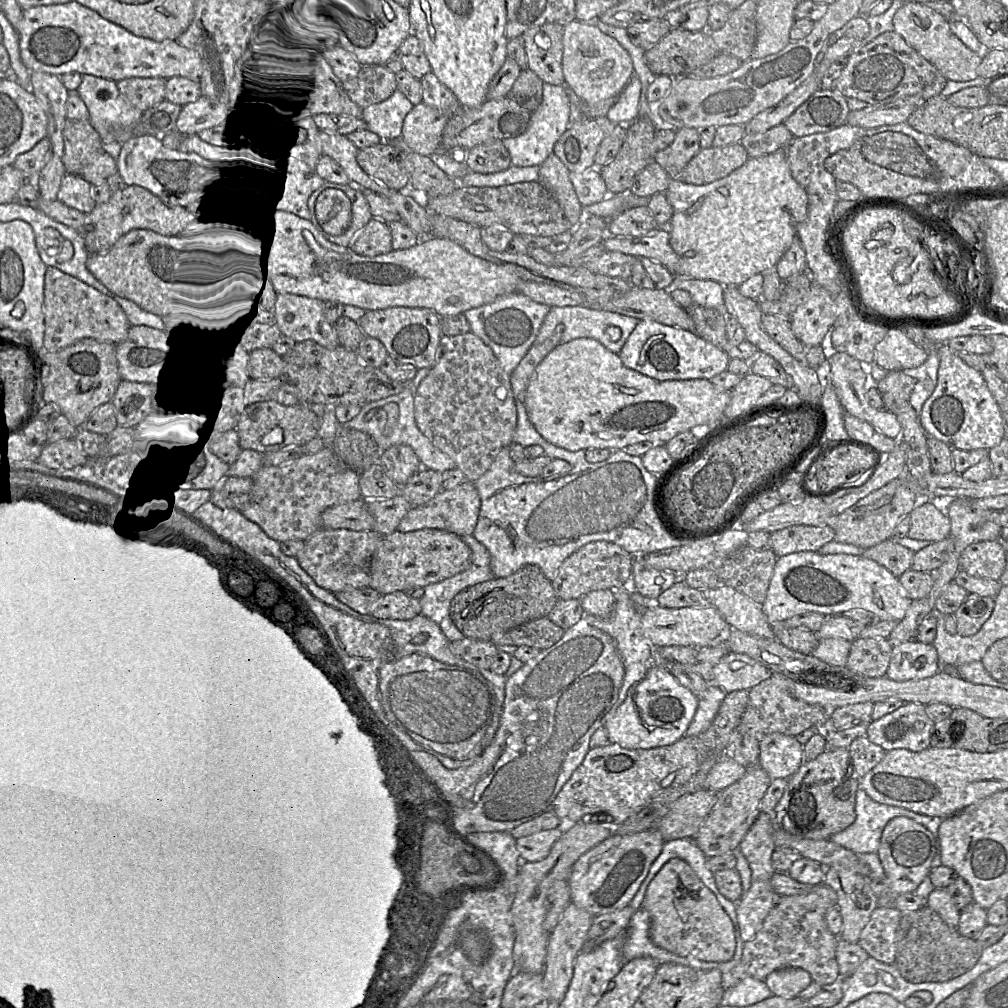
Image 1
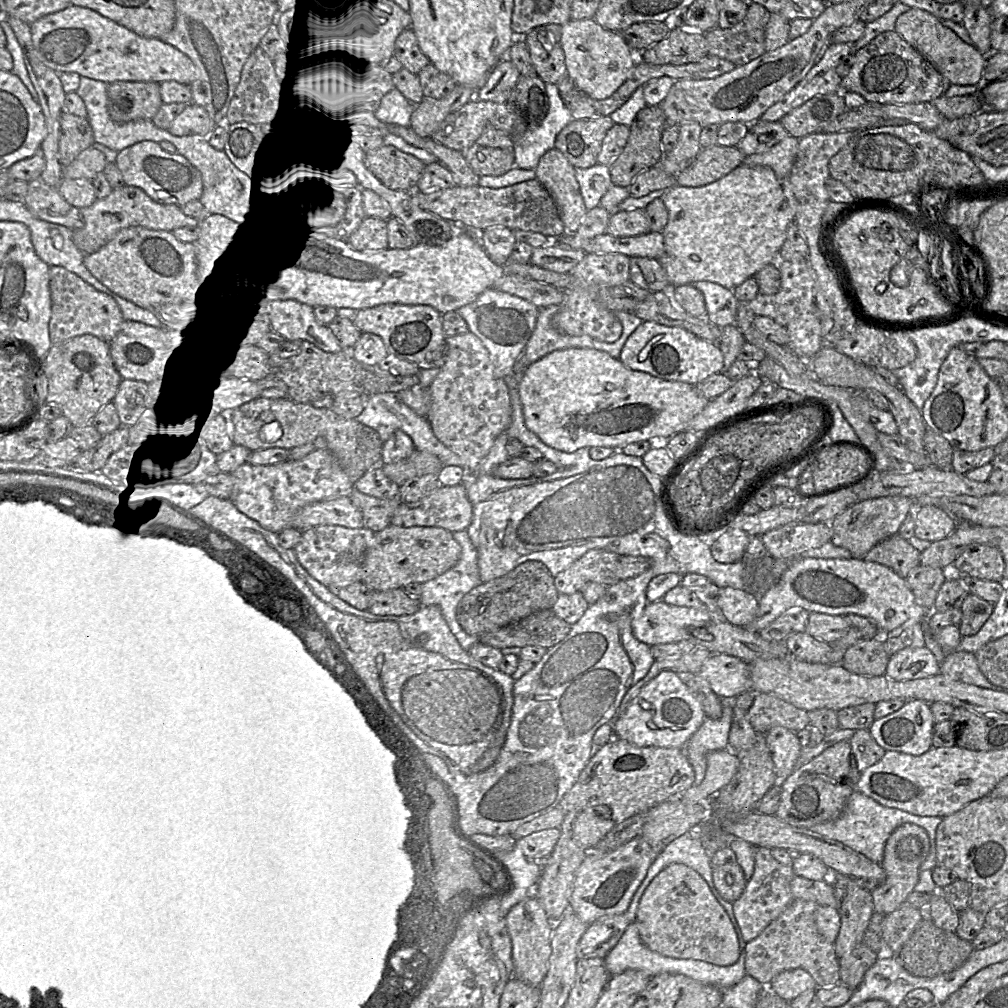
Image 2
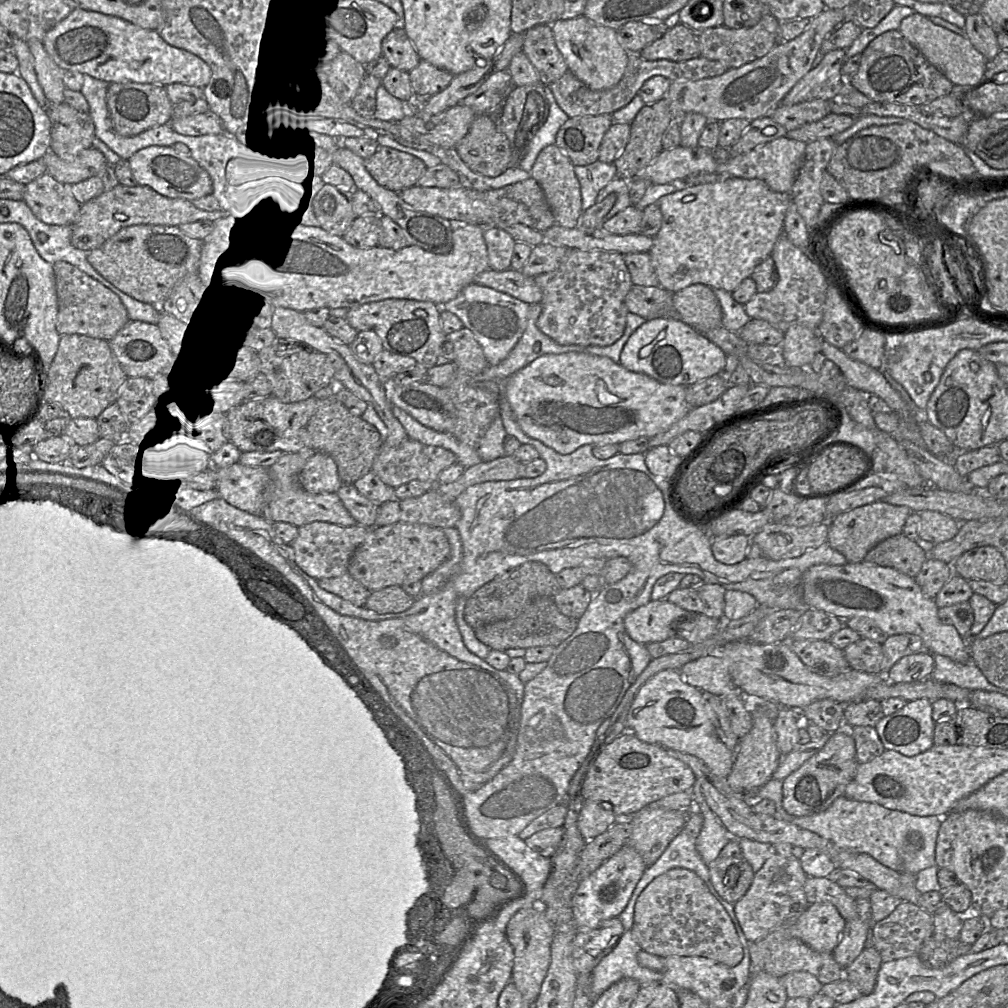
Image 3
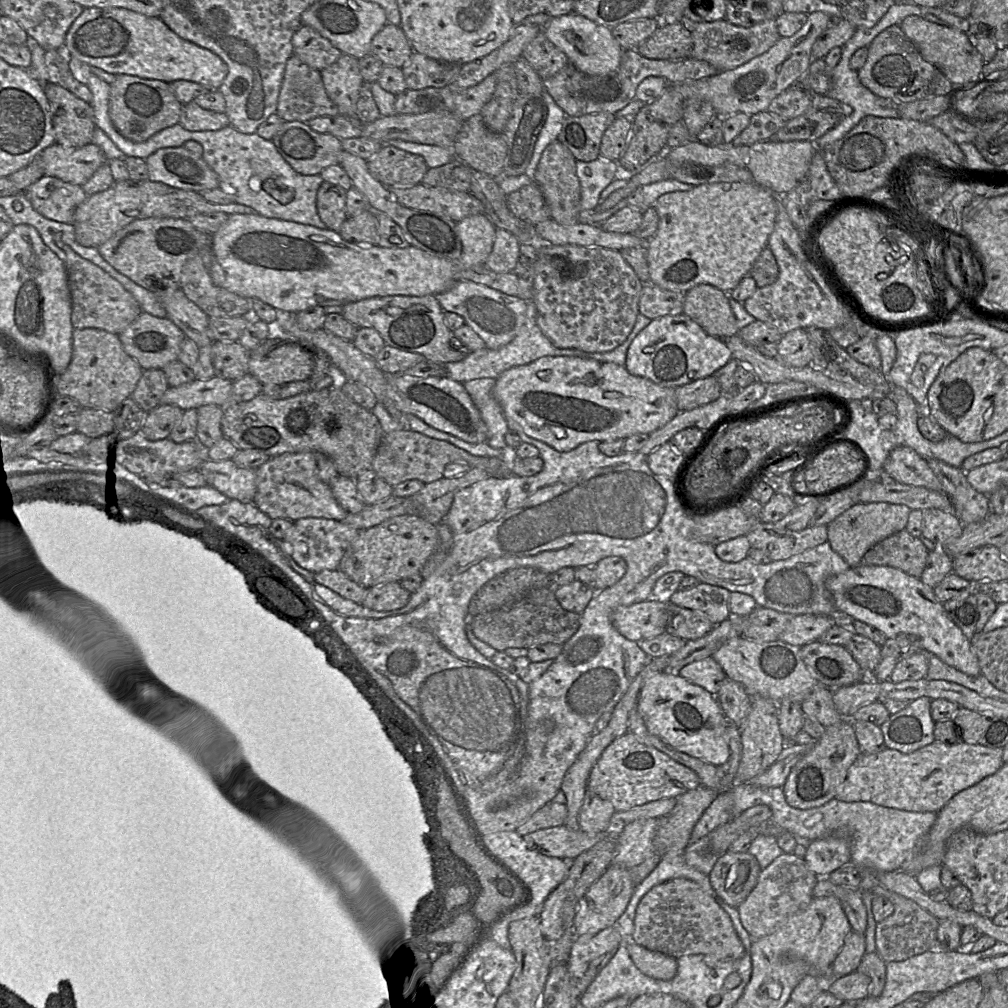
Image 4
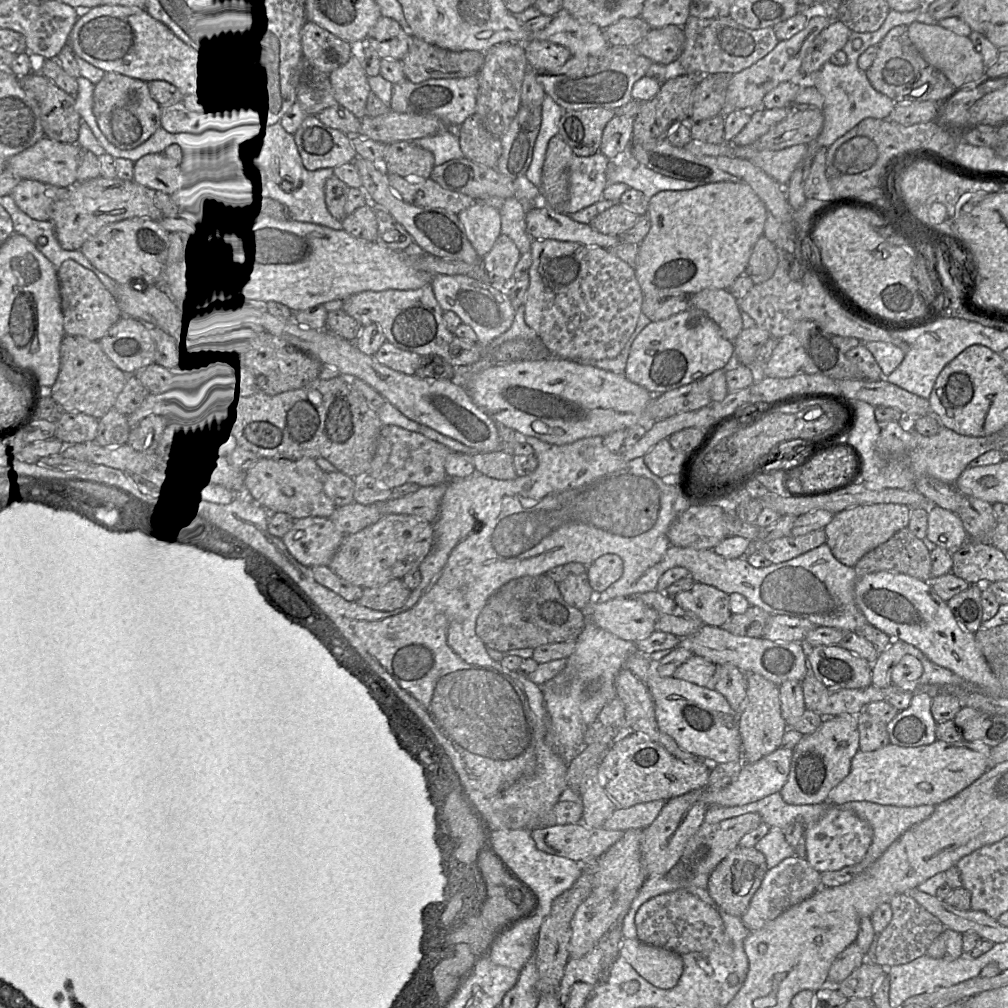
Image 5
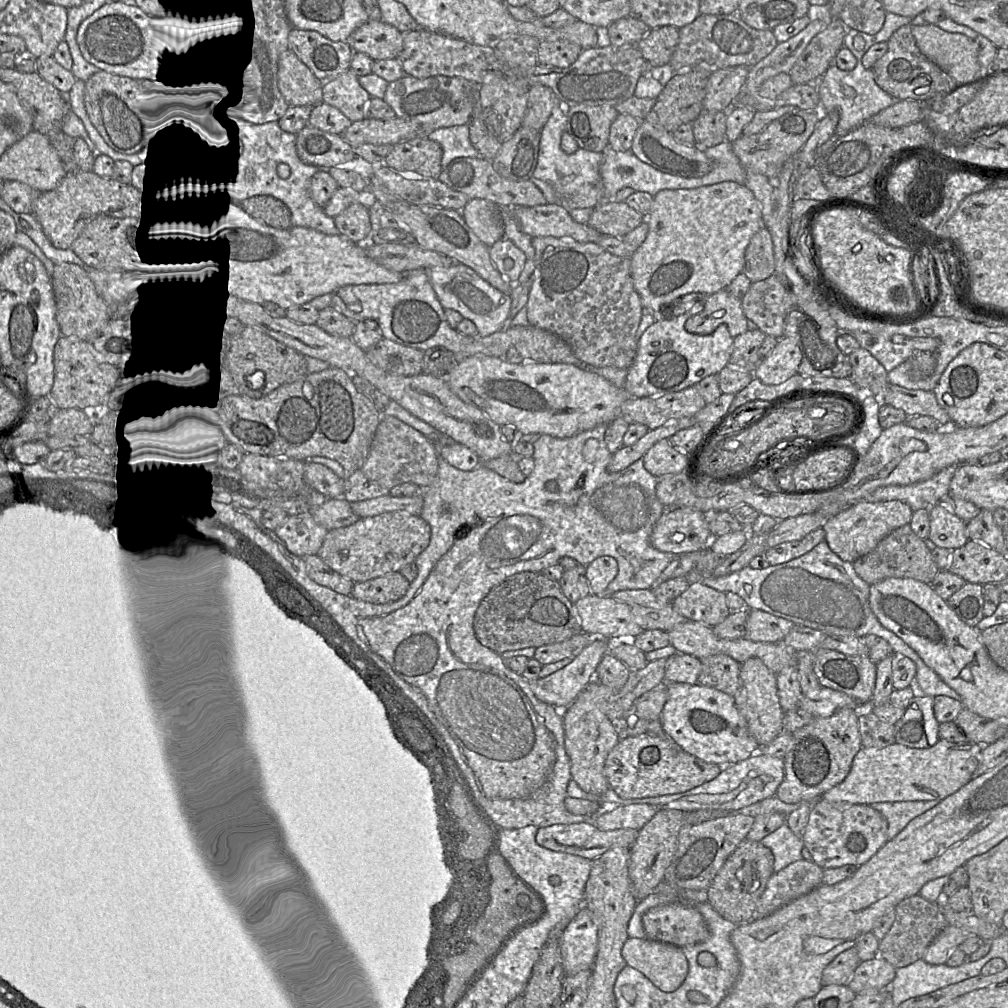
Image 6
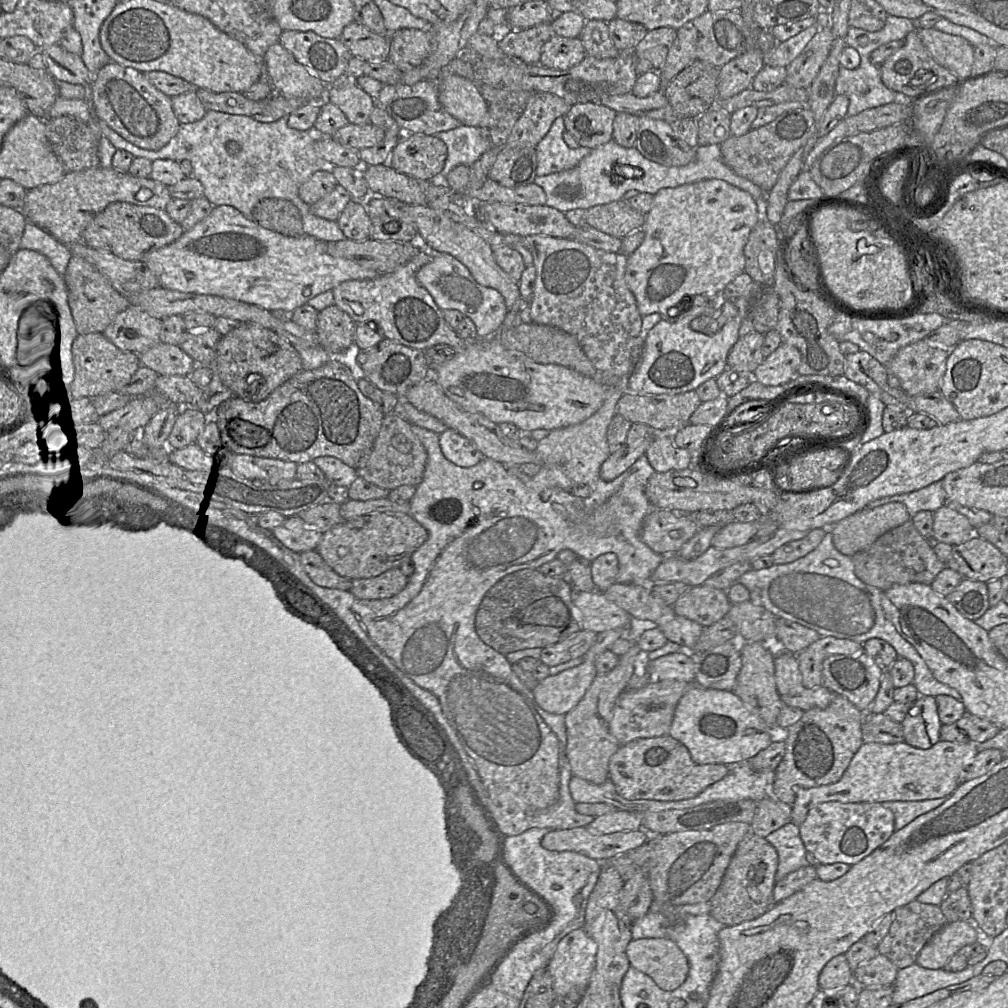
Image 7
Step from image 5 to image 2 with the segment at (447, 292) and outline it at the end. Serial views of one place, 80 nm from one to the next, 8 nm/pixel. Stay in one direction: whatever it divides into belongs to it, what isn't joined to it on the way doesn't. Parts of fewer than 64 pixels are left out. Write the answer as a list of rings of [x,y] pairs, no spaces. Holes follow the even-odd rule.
[[[488,288],[473,302],[456,310],[465,320],[470,332],[475,334],[489,352],[497,378],[511,375],[514,363],[532,335],[539,307],[515,295]]]

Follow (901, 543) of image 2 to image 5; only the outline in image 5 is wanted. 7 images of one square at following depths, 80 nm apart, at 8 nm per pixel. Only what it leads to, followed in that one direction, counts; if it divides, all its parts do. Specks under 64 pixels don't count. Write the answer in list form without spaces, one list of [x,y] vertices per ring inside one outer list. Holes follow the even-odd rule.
[[[908,527],[865,554],[854,566],[854,570],[858,576],[889,571],[926,582],[932,580],[930,551]]]

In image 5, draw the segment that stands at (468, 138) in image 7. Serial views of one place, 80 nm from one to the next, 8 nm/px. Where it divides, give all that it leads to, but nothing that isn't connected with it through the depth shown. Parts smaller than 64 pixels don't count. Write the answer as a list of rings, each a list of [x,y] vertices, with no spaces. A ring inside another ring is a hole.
[[[449,127],[440,134],[415,139],[410,143],[429,150],[434,155],[435,165],[439,166],[447,161],[463,157],[456,128]]]

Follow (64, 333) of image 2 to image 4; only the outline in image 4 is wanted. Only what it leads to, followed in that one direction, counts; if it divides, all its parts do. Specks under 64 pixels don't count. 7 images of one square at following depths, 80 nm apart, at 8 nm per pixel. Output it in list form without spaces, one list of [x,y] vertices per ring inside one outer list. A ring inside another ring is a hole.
[[[65,248],[65,266],[71,296],[71,324],[75,329],[95,328],[119,334],[143,311],[123,285],[97,265]]]

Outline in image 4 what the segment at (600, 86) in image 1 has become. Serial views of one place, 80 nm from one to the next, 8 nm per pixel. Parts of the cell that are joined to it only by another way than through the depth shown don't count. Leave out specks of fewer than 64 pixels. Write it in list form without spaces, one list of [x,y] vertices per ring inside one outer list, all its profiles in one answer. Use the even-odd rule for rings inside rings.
[[[570,13],[553,17],[548,21],[543,32],[549,41],[565,53],[569,63],[588,75],[607,75],[620,65],[623,49],[613,37],[611,29],[584,16]]]

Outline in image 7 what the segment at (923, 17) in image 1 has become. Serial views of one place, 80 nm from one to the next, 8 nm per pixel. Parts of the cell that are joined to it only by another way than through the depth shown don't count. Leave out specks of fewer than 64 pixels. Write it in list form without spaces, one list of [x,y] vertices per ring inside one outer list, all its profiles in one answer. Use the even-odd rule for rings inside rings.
[[[917,28],[931,56],[958,78],[972,74],[974,46],[965,38],[931,28]]]

